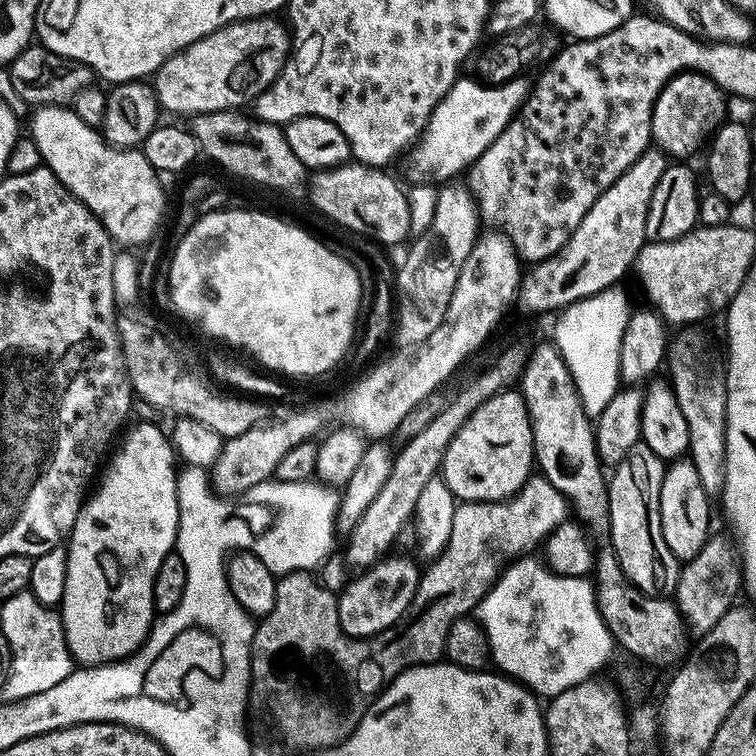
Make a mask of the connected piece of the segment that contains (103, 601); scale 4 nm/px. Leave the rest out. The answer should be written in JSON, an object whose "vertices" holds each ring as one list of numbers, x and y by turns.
{"vertices":[[140,424,137,428,127,429,128,437,120,444,116,453,111,453,98,483,95,485,96,492,100,495,100,505,97,506,92,498,85,499,84,506,76,516,72,531,66,540,66,551,68,554,68,569,66,570,66,586,64,587,64,599,59,605,58,612,64,621,64,637,68,648,72,651,73,661,80,666,95,666,97,664,111,664,125,656,132,655,152,631,154,623,154,609,152,599,154,598,154,578,158,574,158,566,162,566,162,558,166,558,173,552,176,546,176,527,178,526,178,494,176,493,176,477,178,475,178,456,173,449,169,433,160,429,156,424]]}

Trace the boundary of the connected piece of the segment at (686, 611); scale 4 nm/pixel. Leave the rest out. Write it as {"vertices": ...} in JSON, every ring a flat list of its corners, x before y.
{"vertices":[[709,535,697,556,680,569,680,581,676,584,674,603,687,627,703,634,710,631,737,603,736,595,742,592,742,564,733,541,724,536]]}

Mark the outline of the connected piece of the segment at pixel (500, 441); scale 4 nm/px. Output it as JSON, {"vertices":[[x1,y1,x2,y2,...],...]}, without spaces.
{"vertices":[[516,390,497,392,454,434,444,455,442,479,460,502,507,500,533,475,535,455,532,423,523,396]]}

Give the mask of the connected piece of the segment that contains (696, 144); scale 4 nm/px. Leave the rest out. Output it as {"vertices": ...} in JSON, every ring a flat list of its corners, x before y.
{"vertices":[[689,70,673,76,658,94,652,111,652,139,655,147,669,157,676,156,672,158,684,158,680,156,688,156,700,147,701,151,725,119,724,99,726,96,722,89,702,72]]}

